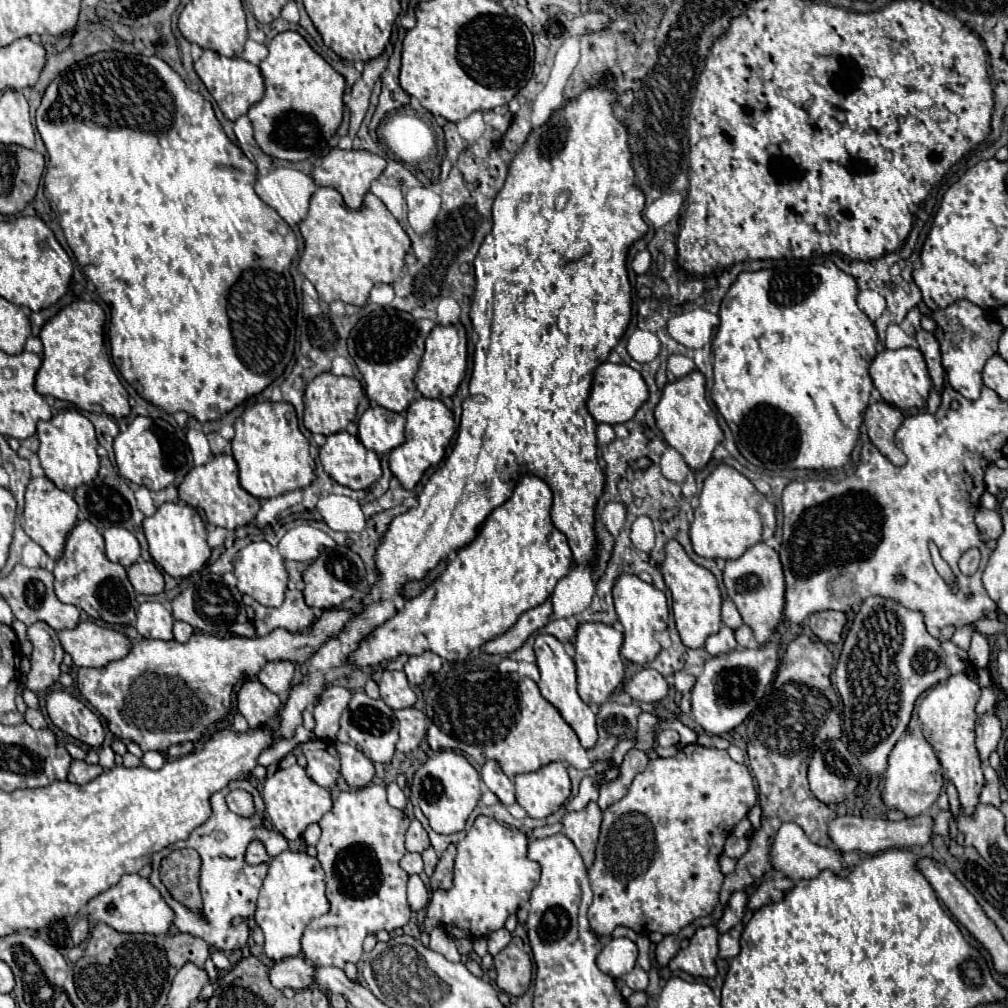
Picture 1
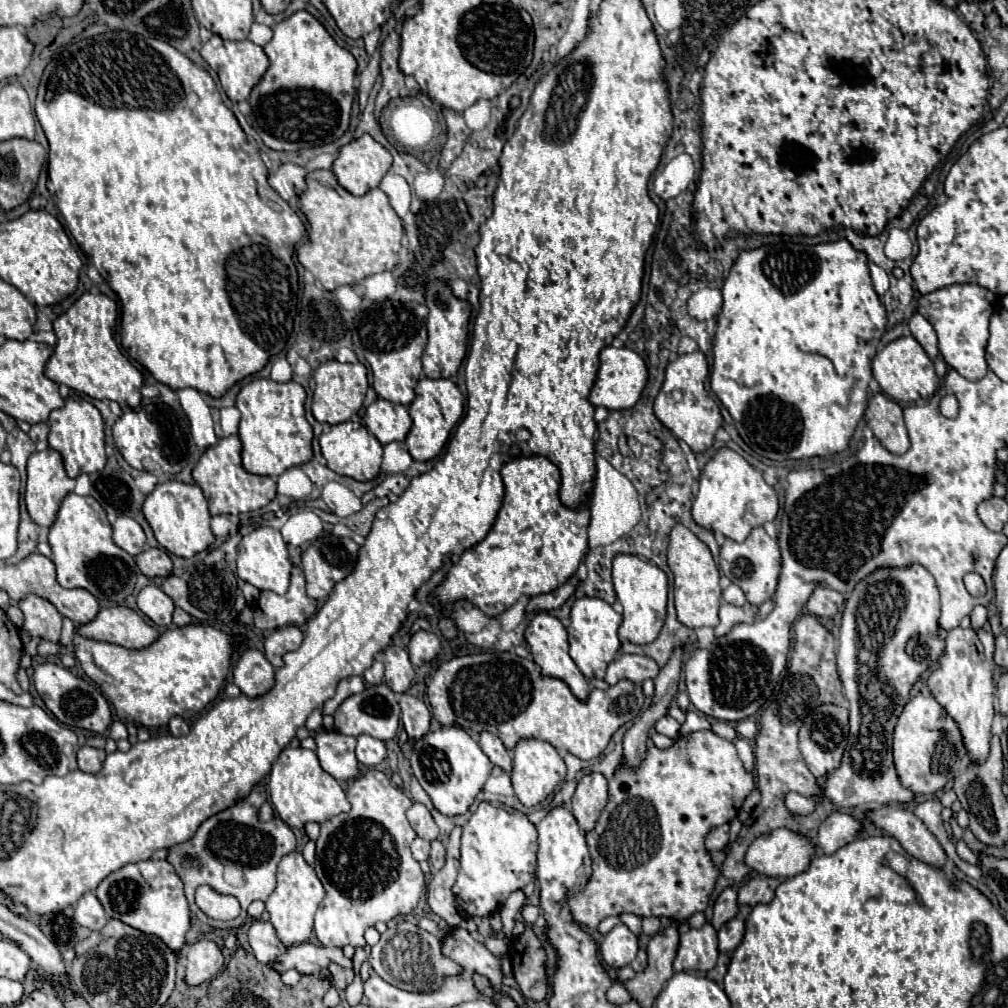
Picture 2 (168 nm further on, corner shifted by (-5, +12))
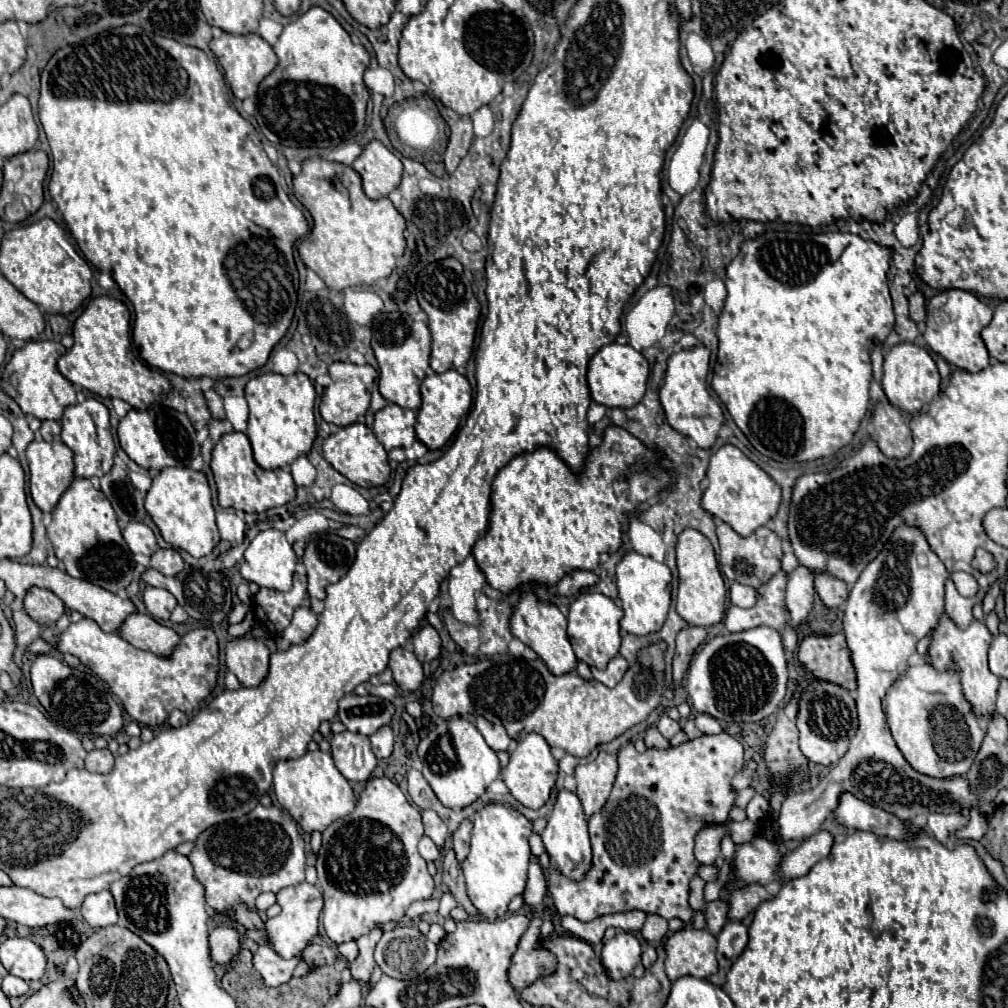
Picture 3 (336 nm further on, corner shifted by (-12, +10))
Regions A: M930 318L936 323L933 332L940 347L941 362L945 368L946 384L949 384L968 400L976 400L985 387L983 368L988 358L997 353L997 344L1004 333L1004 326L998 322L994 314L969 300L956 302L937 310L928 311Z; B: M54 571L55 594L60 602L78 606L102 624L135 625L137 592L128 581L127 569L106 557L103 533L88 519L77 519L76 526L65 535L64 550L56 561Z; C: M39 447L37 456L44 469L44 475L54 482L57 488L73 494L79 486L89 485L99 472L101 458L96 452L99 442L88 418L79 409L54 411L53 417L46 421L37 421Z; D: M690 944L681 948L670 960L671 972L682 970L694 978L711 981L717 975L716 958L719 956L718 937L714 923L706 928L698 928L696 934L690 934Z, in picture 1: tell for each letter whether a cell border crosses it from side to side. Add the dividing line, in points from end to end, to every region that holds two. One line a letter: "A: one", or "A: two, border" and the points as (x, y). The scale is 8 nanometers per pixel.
A: one
B: one
C: one
D: one

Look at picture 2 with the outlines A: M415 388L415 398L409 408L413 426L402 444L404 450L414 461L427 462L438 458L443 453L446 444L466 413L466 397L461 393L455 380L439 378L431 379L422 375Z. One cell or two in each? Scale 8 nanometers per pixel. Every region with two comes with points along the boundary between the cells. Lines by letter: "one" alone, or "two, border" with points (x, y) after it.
A: one

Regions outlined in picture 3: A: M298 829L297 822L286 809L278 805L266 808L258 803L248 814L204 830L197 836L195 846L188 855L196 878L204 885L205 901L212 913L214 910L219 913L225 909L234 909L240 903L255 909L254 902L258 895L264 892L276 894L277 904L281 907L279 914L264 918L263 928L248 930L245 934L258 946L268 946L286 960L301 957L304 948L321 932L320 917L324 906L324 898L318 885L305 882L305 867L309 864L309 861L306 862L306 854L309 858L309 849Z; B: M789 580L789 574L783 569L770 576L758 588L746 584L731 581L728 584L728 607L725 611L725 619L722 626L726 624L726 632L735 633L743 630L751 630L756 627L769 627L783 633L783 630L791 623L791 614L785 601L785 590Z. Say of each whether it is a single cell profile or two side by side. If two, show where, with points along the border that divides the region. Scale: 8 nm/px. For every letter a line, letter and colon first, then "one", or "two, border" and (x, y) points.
A: two, border (304, 881), (282, 887), (275, 893)
B: two, border (757, 588), (756, 601), (750, 607), (729, 604)

